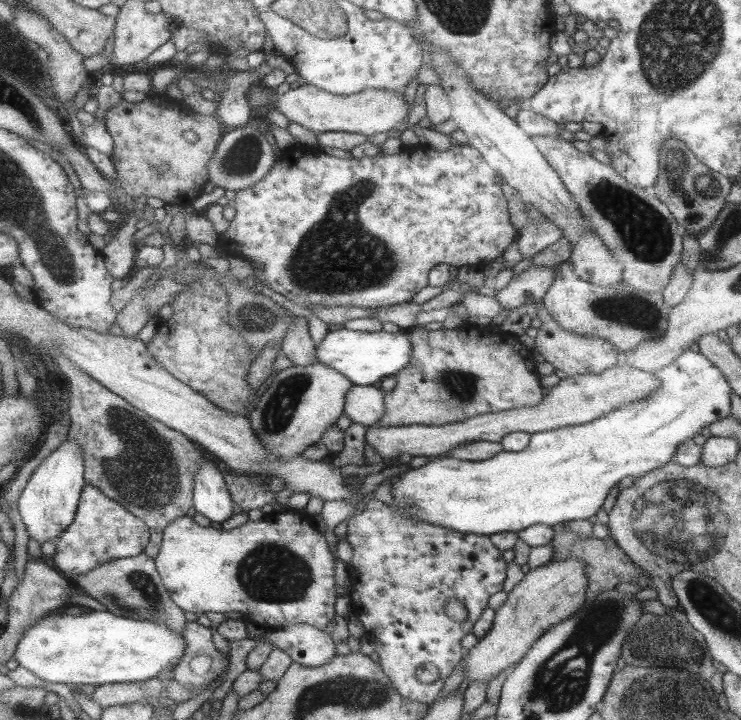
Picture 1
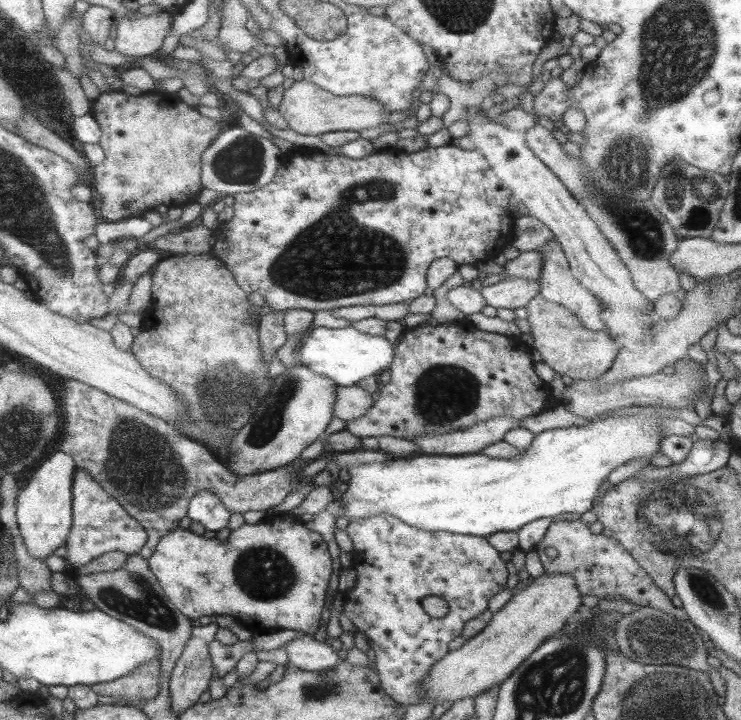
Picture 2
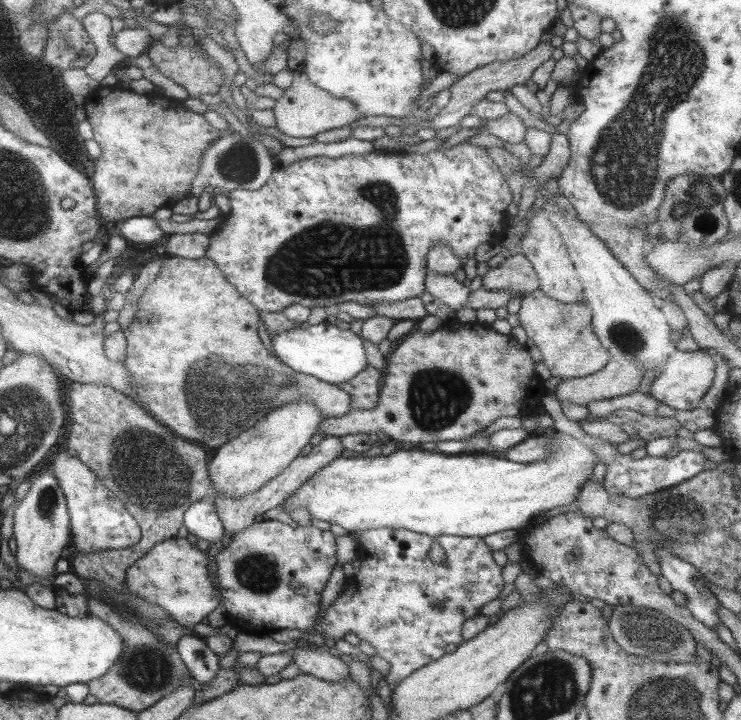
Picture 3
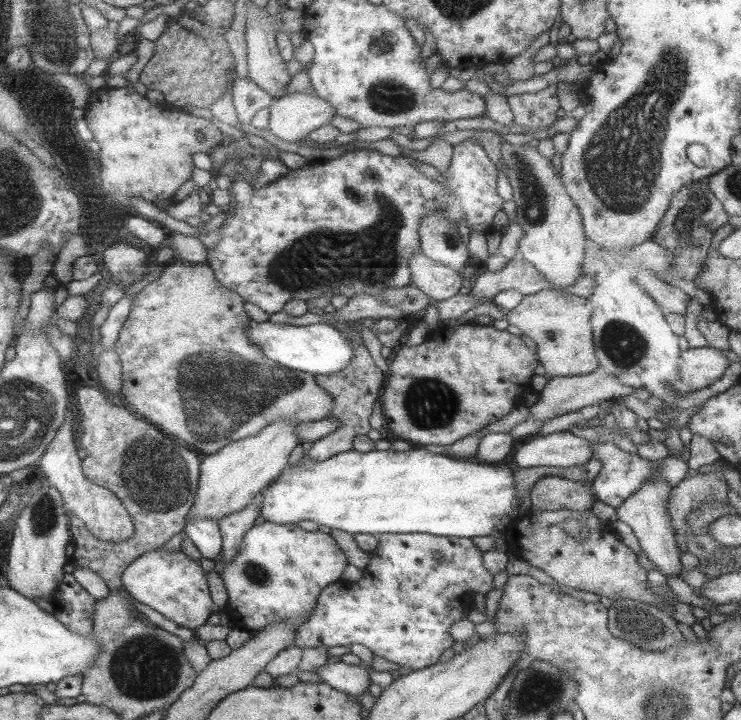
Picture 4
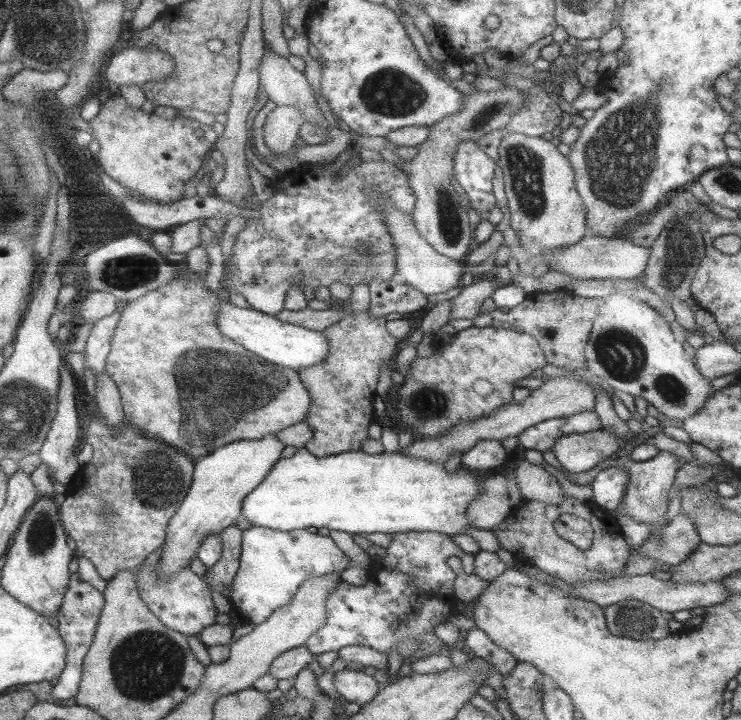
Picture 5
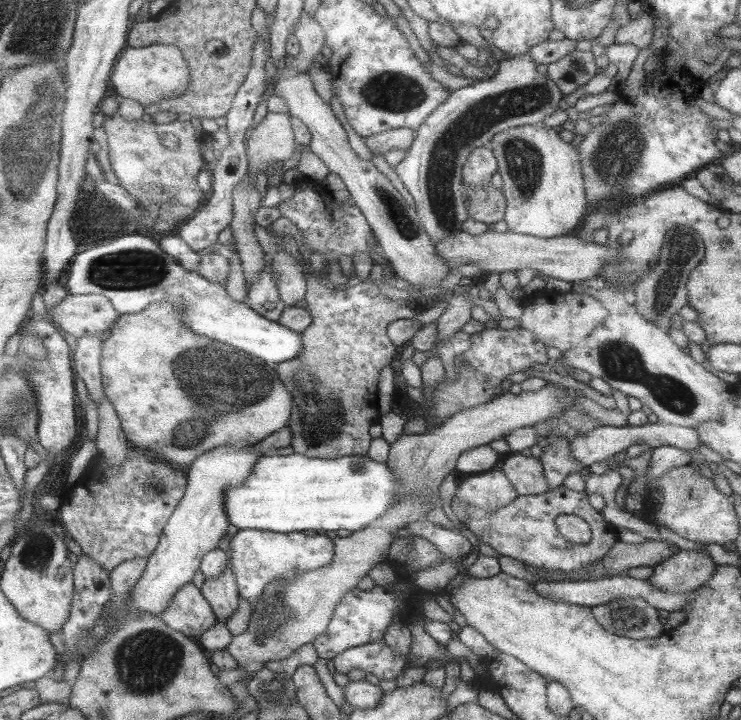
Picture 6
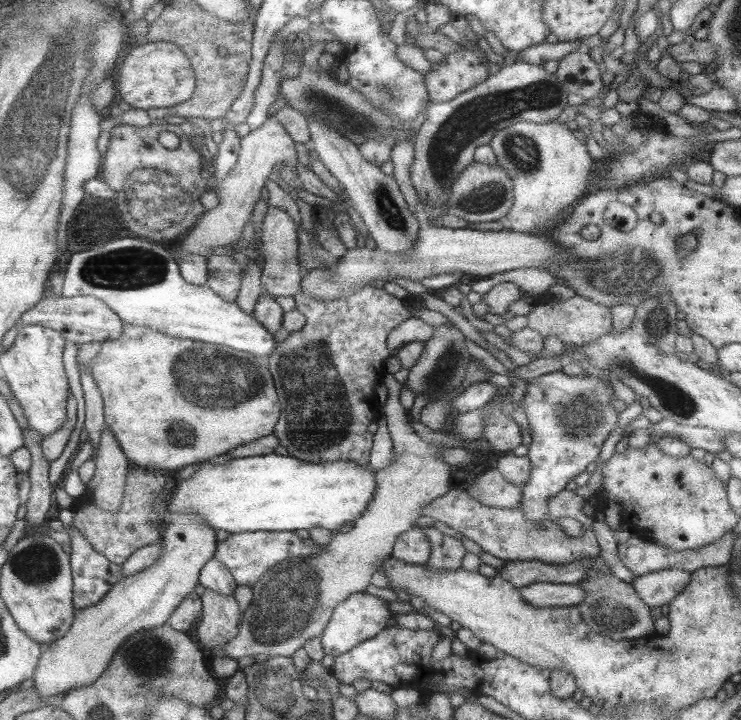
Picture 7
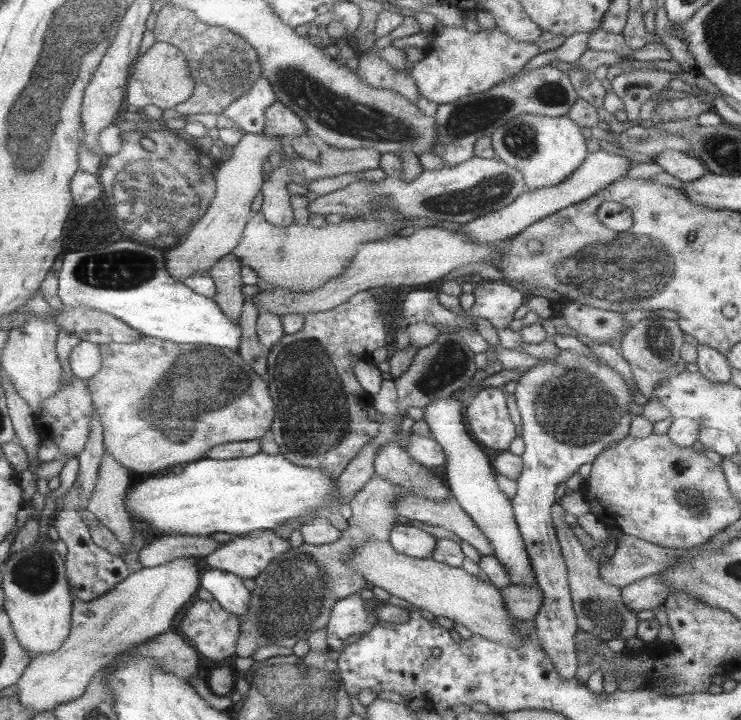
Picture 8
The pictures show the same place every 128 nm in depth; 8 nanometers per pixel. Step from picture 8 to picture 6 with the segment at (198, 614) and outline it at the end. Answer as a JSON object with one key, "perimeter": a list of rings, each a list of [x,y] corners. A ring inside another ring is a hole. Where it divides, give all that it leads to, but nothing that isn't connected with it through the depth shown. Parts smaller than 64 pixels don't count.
{"perimeter":[[[228,563],[227,569],[223,571],[223,575],[213,579],[206,579],[202,584],[202,593],[206,600],[211,603],[217,615],[217,623],[226,624],[235,610],[239,608],[240,588],[237,583],[237,573],[233,571],[233,563]]]}

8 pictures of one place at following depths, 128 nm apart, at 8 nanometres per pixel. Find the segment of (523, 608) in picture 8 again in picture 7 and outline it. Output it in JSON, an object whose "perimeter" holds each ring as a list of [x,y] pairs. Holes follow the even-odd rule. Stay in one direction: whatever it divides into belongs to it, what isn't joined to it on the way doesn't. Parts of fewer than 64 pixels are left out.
{"perimeter":[[[534,582],[518,588],[522,600],[532,608],[569,607],[586,598],[581,585]]]}

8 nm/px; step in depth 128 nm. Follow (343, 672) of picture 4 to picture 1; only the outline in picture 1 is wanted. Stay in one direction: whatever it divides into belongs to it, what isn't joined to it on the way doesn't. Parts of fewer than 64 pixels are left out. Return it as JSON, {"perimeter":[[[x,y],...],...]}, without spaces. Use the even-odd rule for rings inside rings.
{"perimeter":[[[307,623],[271,628],[265,632],[276,648],[283,650],[293,662],[309,667],[323,666],[337,654],[337,643],[332,633]]]}

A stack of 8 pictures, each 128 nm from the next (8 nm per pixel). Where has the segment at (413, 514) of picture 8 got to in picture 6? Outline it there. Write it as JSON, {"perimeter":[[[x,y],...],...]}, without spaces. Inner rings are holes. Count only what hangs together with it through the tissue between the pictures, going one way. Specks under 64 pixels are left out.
{"perimeter":[[[559,485],[543,494],[517,495],[509,504],[493,512],[465,504],[465,516],[467,516],[465,526],[477,540],[489,544],[503,556],[547,570],[569,572],[599,562],[618,540],[616,534],[618,529],[605,522],[600,511],[593,509],[587,498],[588,495],[584,491],[576,492]],[[558,514],[573,514],[587,522],[591,533],[589,542],[581,545],[567,542],[557,532],[554,524],[554,518]]]}

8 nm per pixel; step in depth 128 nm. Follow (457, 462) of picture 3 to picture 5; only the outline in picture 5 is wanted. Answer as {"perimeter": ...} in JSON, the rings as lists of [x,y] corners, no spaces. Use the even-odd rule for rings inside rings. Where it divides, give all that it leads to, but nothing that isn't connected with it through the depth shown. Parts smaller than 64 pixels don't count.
{"perimeter":[[[307,448],[297,449],[291,456],[285,456],[275,467],[271,469],[269,475],[266,476],[265,480],[259,484],[253,492],[245,496],[243,500],[243,517],[247,518],[253,524],[260,527],[273,528],[278,531],[292,531],[297,529],[309,528],[309,526],[314,526],[316,528],[325,527],[331,530],[342,530],[343,532],[350,532],[351,534],[373,534],[374,532],[440,532],[443,534],[448,534],[455,536],[455,534],[463,534],[469,527],[469,521],[467,521],[467,516],[465,516],[465,508],[479,496],[479,480],[468,472],[467,469],[460,469],[449,474],[445,470],[443,464],[436,464],[435,462],[430,462],[429,460],[422,460],[421,458],[413,458],[411,456],[404,456],[400,454],[399,451],[394,453],[377,454],[373,456],[367,454],[362,450],[343,452],[339,455],[332,456],[319,456],[314,455]]]}

